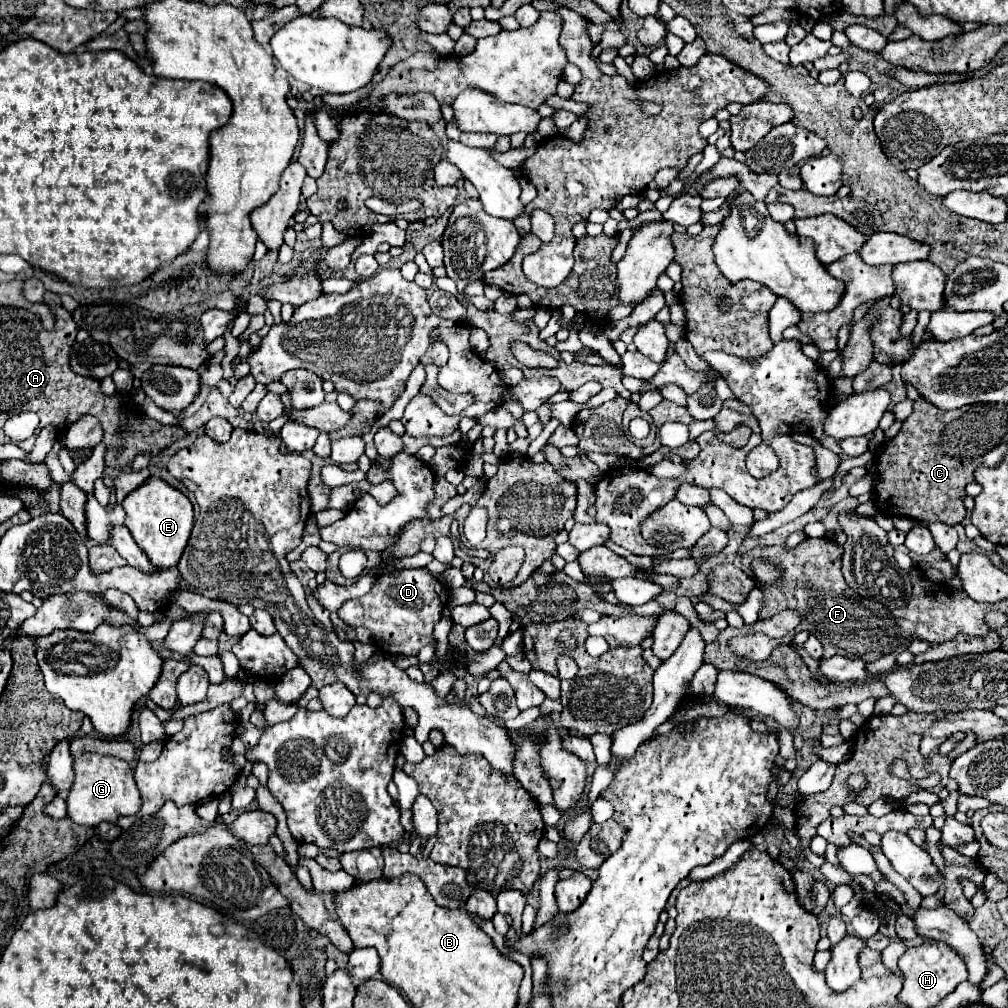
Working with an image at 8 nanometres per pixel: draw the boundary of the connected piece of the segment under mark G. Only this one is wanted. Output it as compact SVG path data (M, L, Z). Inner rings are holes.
M81 754L73 762L75 782L67 796L67 816L75 824L97 826L99 822L117 822L119 816L133 816L141 808L141 796L133 782L133 770L125 760L99 754Z

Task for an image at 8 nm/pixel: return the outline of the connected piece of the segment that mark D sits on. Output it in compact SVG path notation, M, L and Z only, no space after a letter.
M409 568L381 574L369 594L357 600L347 600L337 610L337 616L353 628L357 626L369 628L373 632L377 650L381 652L387 652L391 656L397 654L417 656L417 652L423 646L427 644L437 646L433 626L439 622L447 598L449 598L447 588L437 578L433 578L425 568L413 568L413 570Z

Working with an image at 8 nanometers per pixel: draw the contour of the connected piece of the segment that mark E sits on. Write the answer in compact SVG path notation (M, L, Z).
M151 478L123 500L123 508L127 514L125 526L131 530L133 540L147 554L151 564L157 566L157 570L177 566L193 528L193 506L189 498L167 482Z

